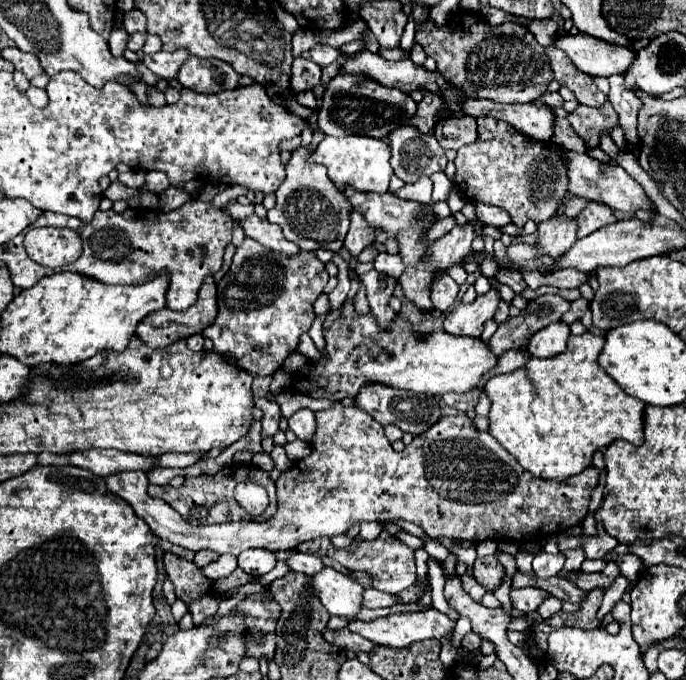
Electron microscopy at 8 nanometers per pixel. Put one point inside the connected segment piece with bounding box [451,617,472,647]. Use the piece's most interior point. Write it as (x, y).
(464, 627)

